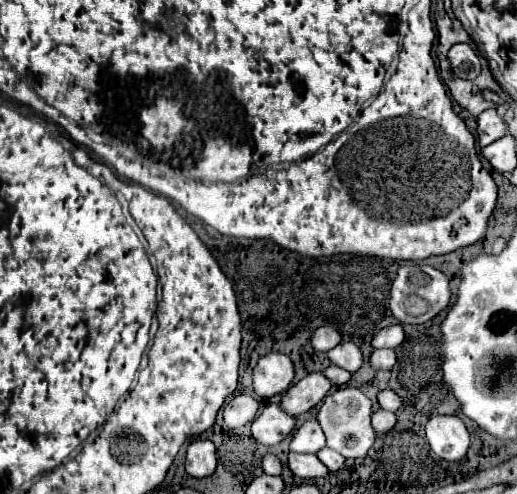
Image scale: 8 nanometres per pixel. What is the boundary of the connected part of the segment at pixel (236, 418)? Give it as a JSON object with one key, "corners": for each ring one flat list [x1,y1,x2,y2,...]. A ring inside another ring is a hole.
{"corners":[[238,394,236,398,232,398,226,408,224,408,224,422,230,428,242,428,244,424,252,422,256,418,258,412,258,400,246,394]]}

